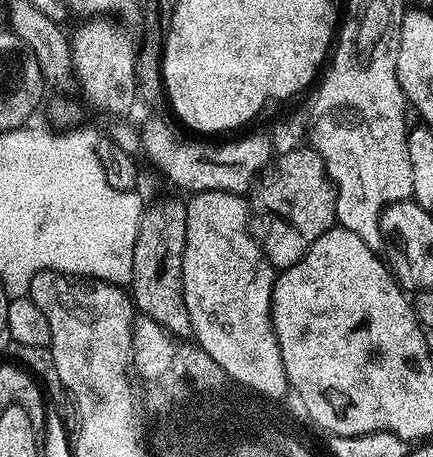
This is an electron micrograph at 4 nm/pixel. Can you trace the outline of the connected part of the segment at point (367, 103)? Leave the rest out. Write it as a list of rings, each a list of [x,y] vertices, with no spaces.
[[[372,18],[371,20],[359,20],[357,22],[346,22],[341,25],[340,31],[336,36],[336,43],[332,48],[332,59],[329,61],[328,67],[325,69],[324,75],[321,77],[320,83],[317,85],[318,93],[314,96],[314,109],[310,112],[310,124],[308,120],[308,136],[312,141],[314,151],[320,154],[320,158],[326,167],[326,173],[330,175],[331,181],[336,189],[334,197],[334,215],[337,223],[343,228],[352,230],[352,234],[360,234],[360,238],[364,238],[364,242],[368,242],[368,246],[372,249],[381,249],[382,239],[380,238],[380,228],[378,222],[382,217],[382,212],[389,204],[395,204],[401,200],[409,200],[416,192],[416,165],[410,160],[408,154],[408,127],[406,128],[406,112],[408,113],[408,105],[406,103],[406,95],[400,90],[398,85],[398,75],[396,74],[396,58],[398,57],[398,47],[400,46],[400,22],[396,18],[388,18],[381,20],[380,18]]]

